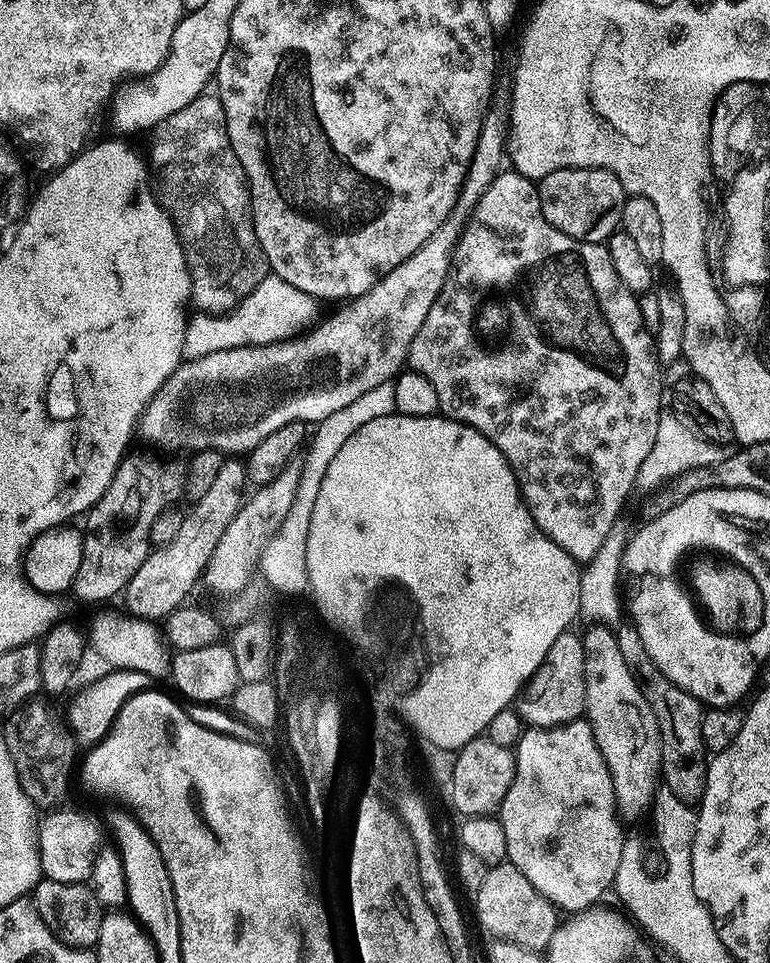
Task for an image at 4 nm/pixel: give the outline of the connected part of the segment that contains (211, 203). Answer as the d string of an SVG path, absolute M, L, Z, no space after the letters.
M201 94L194 98L194 102L190 102L190 106L182 106L178 114L167 116L159 127L160 138L152 150L150 164L154 169L157 201L175 224L188 259L188 273L192 278L191 303L199 311L219 314L238 306L238 302L242 302L242 298L250 295L254 286L258 286L258 282L262 282L262 278L269 275L270 269L258 242L258 234L254 230L248 179L242 170L242 162L238 162L238 154L234 154L230 146L224 107L219 95L208 95Z

